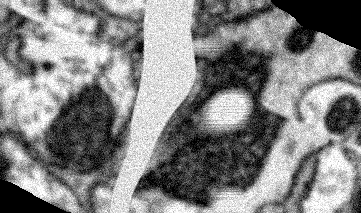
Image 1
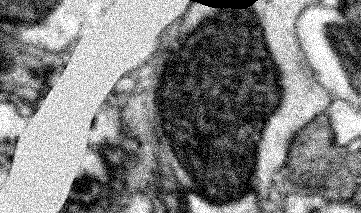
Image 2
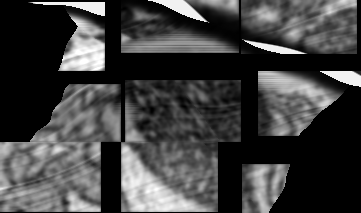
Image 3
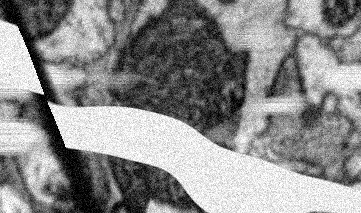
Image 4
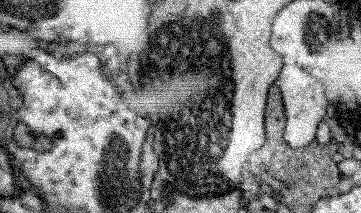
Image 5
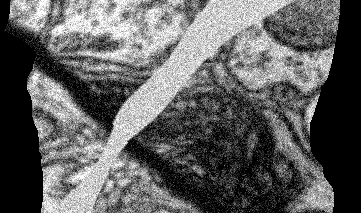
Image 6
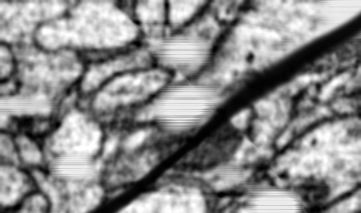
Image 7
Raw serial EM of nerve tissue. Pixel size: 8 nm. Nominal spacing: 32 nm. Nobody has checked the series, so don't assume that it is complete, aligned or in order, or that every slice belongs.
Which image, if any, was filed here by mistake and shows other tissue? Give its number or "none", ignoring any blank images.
7

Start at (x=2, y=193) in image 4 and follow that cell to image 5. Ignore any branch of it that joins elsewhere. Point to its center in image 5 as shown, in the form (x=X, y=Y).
(x=4, y=183)

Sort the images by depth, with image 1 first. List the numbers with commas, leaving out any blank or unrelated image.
1, 5, 6, 3, 4, 2

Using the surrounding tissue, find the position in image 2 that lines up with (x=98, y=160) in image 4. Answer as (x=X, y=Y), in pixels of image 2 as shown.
(x=153, y=126)

